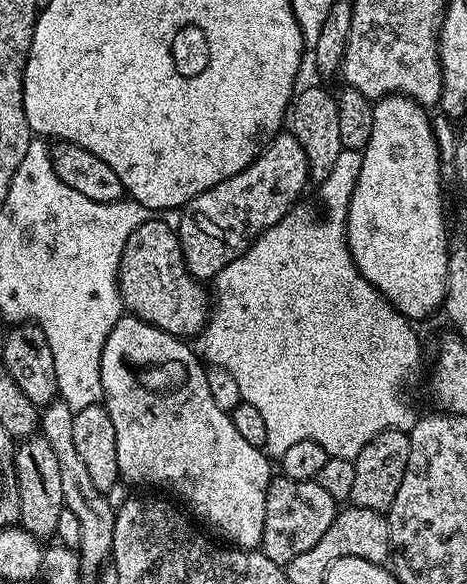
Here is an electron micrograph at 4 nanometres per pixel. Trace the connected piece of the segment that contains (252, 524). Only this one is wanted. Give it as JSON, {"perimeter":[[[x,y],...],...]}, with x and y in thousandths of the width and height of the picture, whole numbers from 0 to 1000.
{"perimeter":[[[263,539],[240,560],[214,615],[214,649],[223,692],[240,711],[240,731],[248,731],[253,815],[278,830],[364,830],[377,849],[398,856],[396,870],[426,894],[443,892],[471,918],[486,920],[495,935],[552,940],[565,916],[580,784],[555,764],[529,759],[505,738],[490,705],[463,697],[454,670],[445,670],[443,627],[398,591],[392,579],[360,574],[285,539]]]}

